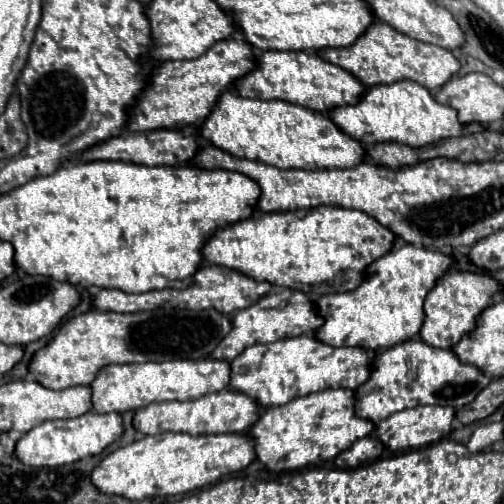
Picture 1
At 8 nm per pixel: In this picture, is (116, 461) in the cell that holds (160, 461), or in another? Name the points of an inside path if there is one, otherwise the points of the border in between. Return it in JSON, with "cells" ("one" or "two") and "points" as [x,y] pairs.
{"cells":"one","points":[[138,462]]}

